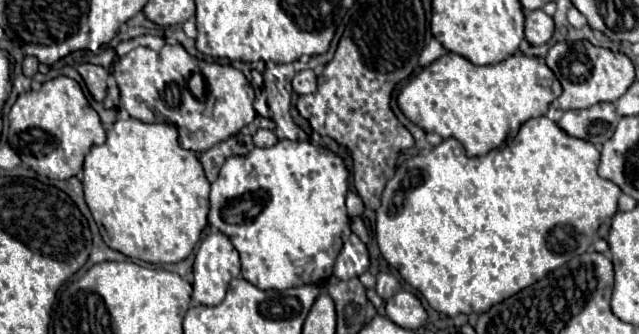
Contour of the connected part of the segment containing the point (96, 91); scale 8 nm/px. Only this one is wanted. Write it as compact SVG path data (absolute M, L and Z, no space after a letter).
M84 63L84 65L78 65L78 73L82 75L90 95L94 97L94 101L100 103L106 95L106 79L108 79L108 73L104 71L104 67Z

